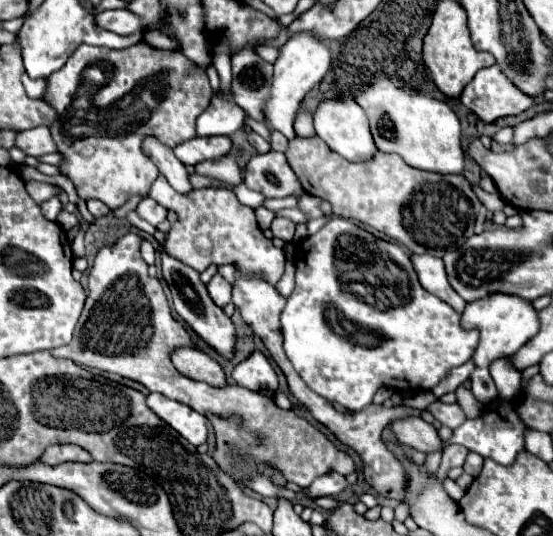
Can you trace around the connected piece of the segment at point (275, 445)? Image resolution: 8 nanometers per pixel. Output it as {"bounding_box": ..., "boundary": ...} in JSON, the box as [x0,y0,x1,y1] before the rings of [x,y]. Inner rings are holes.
{"bounding_box":[51,233,355,489],"boundary":[[[127,233],[127,235],[119,237],[115,243],[107,243],[107,245],[103,245],[99,249],[99,253],[95,257],[95,263],[93,263],[93,267],[89,271],[89,277],[87,277],[87,301],[85,301],[83,313],[79,317],[79,323],[75,327],[73,339],[65,347],[51,349],[51,353],[55,357],[73,359],[75,363],[85,365],[85,367],[95,367],[95,369],[101,369],[101,371],[111,371],[111,373],[117,373],[121,377],[139,381],[149,391],[163,393],[165,397],[175,399],[175,401],[181,401],[181,403],[189,405],[191,409],[199,411],[201,415],[205,415],[211,421],[211,425],[215,427],[215,437],[217,437],[217,449],[213,453],[213,459],[237,483],[241,483],[243,477],[261,473],[263,471],[263,465],[261,463],[275,465],[285,475],[287,481],[293,481],[299,487],[303,487],[303,489],[309,487],[309,483],[313,483],[313,479],[317,479],[319,475],[325,475],[329,471],[337,471],[341,475],[353,473],[355,471],[355,463],[353,463],[353,459],[351,459],[349,453],[337,449],[327,439],[327,435],[323,435],[317,427],[313,427],[303,417],[297,417],[291,409],[285,411],[285,409],[277,407],[273,403],[273,399],[267,397],[265,393],[249,391],[249,389],[245,389],[241,385],[227,385],[223,389],[209,387],[207,383],[201,383],[201,381],[195,381],[195,379],[189,379],[189,377],[181,375],[173,367],[173,363],[171,363],[171,351],[177,349],[177,347],[189,347],[189,345],[195,345],[195,343],[193,343],[189,331],[173,317],[171,307],[167,303],[167,297],[165,297],[163,289],[161,289],[161,281],[149,277],[149,273],[147,273],[147,267],[149,265],[139,255],[141,243],[143,243],[143,239],[139,235]],[[227,415],[239,415],[243,419],[243,427],[241,429],[245,429],[249,433],[249,439],[225,439],[225,417]],[[257,433],[261,433],[265,439],[259,441],[257,439]]]}

